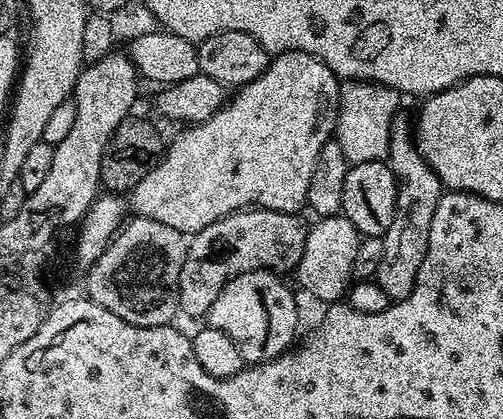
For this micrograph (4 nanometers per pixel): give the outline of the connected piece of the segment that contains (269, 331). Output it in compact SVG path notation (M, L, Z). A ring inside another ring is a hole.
M271 270L243 272L225 285L223 292L219 292L219 300L215 300L209 309L208 325L231 336L231 340L235 340L235 348L239 348L239 356L243 356L247 364L270 362L294 345L297 302L281 278L284 277Z

